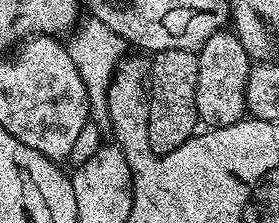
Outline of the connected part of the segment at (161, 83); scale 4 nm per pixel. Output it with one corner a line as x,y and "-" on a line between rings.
159,50
148,62
148,101
145,108
148,144
154,154
167,154
193,138
200,126
196,112
198,56
193,50

